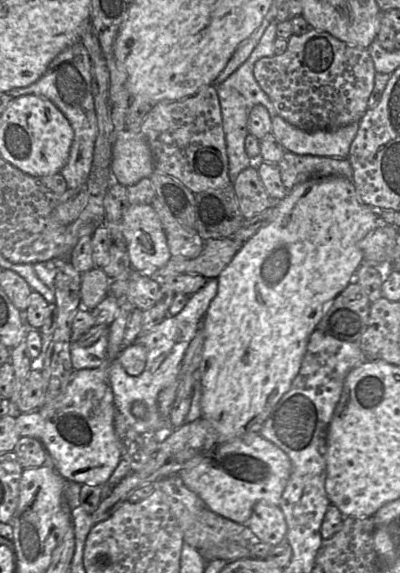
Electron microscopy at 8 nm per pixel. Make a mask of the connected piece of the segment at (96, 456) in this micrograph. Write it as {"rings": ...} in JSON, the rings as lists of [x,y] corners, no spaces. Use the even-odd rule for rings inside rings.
{"rings":[[[107,367],[105,370],[101,368],[75,370],[62,397],[37,410],[19,414],[16,418],[16,430],[20,437],[33,437],[41,442],[49,461],[52,461],[52,466],[64,479],[79,484],[104,485],[108,483],[122,459],[119,440],[115,433],[114,417],[114,396]]]}

